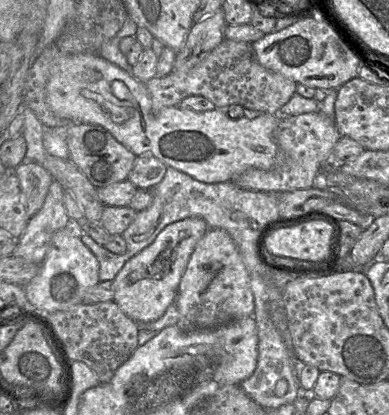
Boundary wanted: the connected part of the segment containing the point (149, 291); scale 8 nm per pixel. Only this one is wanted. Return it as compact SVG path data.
M190 217L166 226L156 239L130 258L114 278L114 302L135 322L159 319L175 302L178 287L198 241L208 231L205 220Z

